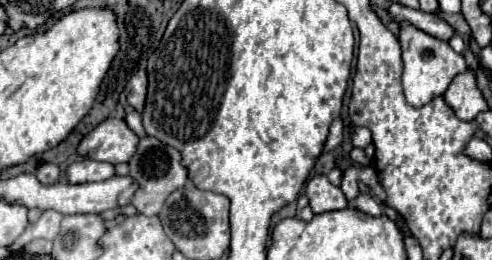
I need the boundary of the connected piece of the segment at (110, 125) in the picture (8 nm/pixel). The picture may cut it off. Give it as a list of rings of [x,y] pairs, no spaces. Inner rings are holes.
[[[105,119],[99,127],[95,127],[89,135],[83,137],[79,145],[79,153],[83,157],[107,163],[127,163],[131,155],[137,151],[139,137],[129,129],[125,119]]]

